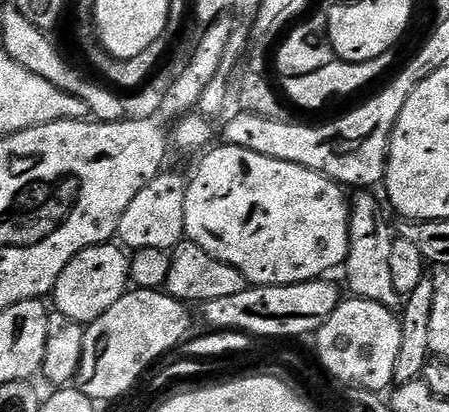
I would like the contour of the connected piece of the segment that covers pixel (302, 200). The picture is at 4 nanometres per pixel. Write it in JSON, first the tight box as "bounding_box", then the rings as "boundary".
{"bounding_box":[185,146,350,287],"boundary":[[[220,146],[200,156],[201,164],[188,180],[185,239],[199,245],[203,253],[239,269],[246,284],[255,287],[309,283],[328,276],[336,267],[338,270],[349,252],[350,200],[347,195],[345,199],[342,184],[291,161],[275,161],[275,157],[262,157],[251,149]]]}

